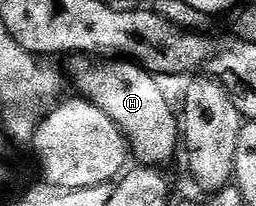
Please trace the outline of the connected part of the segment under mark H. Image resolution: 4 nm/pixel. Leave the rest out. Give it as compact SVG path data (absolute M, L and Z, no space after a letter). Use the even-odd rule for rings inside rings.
M72 56L67 59L67 73L76 81L79 97L87 98L118 128L128 139L131 157L139 165L167 167L167 162L176 154L181 145L181 123L174 107L162 96L157 75L148 73L143 66L131 60L101 60L96 56Z

